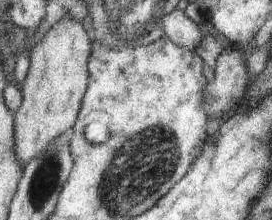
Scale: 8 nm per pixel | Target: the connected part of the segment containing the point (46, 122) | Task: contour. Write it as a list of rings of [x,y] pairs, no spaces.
[[[66,19],[56,23],[31,52],[31,66],[22,85],[25,101],[16,114],[17,153],[26,166],[40,157],[54,139],[73,132],[77,126],[91,83],[93,49],[93,31],[86,30],[82,21]]]

